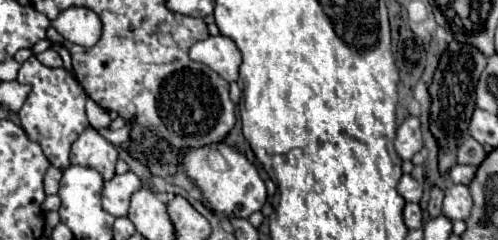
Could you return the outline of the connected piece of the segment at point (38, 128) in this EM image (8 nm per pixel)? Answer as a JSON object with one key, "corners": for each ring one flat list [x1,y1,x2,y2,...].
{"corners":[[35,56,25,60,19,68,17,80,21,84,31,84,31,92,19,110,19,118,27,136,41,144,49,162,61,170,69,166,69,148,77,140,77,136,89,128,85,116,85,96,81,84,69,76,65,68,47,68]]}

